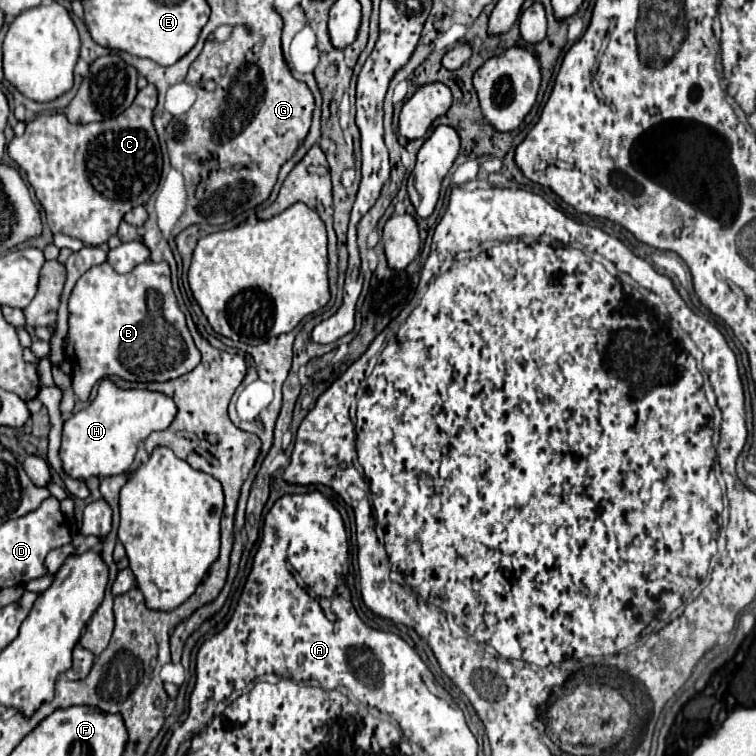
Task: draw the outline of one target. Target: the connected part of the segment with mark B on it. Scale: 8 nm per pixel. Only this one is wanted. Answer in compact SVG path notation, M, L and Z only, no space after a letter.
M144 261L136 265L130 273L120 275L110 263L96 265L88 269L72 289L68 299L70 311L70 329L68 329L68 347L66 361L72 365L72 387L80 401L90 397L92 387L110 375L118 375L128 381L168 381L180 375L186 375L200 363L200 351L196 349L190 331L186 327L184 313L176 303L176 295L170 283L168 263Z

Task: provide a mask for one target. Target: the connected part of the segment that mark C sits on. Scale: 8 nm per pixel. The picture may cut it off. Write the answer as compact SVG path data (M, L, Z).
M146 85L138 91L134 103L118 117L104 119L88 125L72 125L66 115L38 115L26 123L26 131L8 143L8 155L26 173L28 183L36 191L36 199L46 211L46 221L52 233L62 233L80 239L84 245L102 245L116 235L118 225L132 207L146 205L156 191L162 173L162 151L156 129L152 125L158 91L154 85Z

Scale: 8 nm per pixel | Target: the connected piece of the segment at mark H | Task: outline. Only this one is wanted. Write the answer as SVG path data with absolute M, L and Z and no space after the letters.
M104 379L98 387L96 399L82 411L72 413L70 419L64 421L62 427L62 447L60 447L60 459L64 473L74 477L74 479L88 479L92 475L96 477L110 477L110 475L120 475L130 469L134 463L134 455L138 451L138 445L154 431L164 431L170 427L170 423L176 417L176 403L172 397L158 393L158 391L148 391L148 389L122 389L114 381Z

